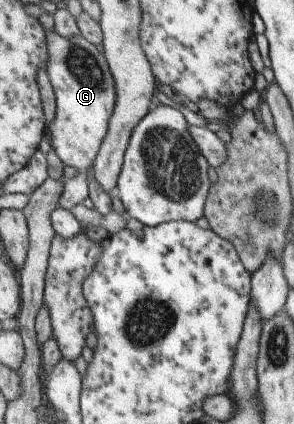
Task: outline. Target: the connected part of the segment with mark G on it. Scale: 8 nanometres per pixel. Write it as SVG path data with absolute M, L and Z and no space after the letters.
M45 30L45 63L47 77L55 97L54 118L47 127L50 142L62 165L75 167L77 175L65 180L57 199L57 207L70 209L82 203L88 196L87 185L90 177L87 169L91 167L100 143L108 129L108 121L115 105L115 86L103 53L95 45L83 39L81 34L61 37L55 31Z

